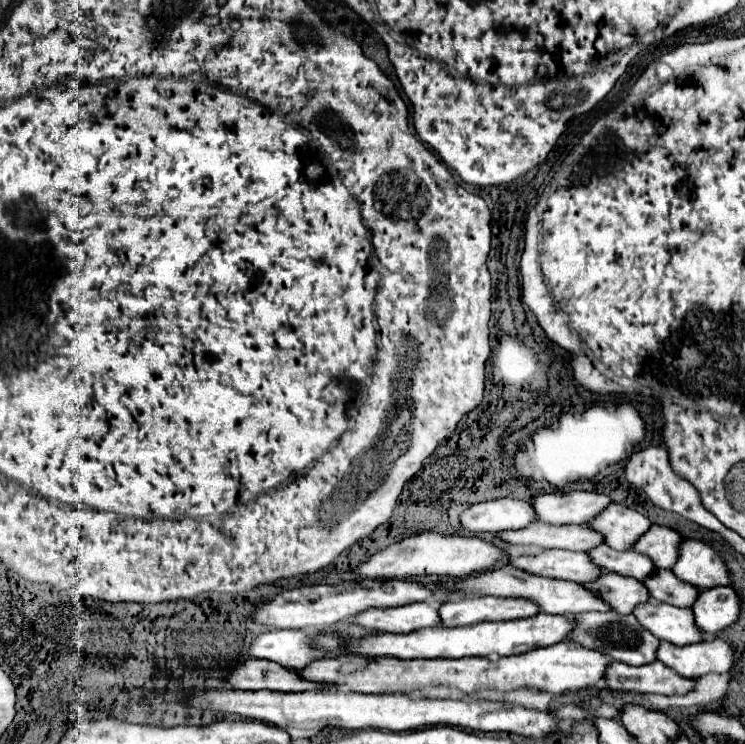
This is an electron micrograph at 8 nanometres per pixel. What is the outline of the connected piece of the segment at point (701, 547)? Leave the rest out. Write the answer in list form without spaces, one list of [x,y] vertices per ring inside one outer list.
[[[691,538],[681,540],[679,558],[671,568],[671,572],[679,580],[699,590],[729,584],[729,572],[725,570],[721,556],[701,540],[691,540]]]

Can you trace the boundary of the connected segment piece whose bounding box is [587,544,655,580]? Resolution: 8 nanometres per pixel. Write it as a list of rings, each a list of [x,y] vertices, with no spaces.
[[[599,544],[587,554],[589,560],[605,572],[617,572],[621,576],[631,576],[637,580],[645,580],[645,576],[651,576],[655,572],[653,564],[649,564],[649,558],[637,556],[637,552],[633,550],[613,552],[613,548],[605,548],[605,544]]]

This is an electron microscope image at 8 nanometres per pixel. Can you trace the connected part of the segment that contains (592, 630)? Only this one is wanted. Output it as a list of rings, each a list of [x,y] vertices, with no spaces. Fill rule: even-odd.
[[[581,612],[581,614],[565,614],[565,616],[575,624],[569,634],[569,640],[581,644],[583,648],[599,650],[601,654],[605,652],[611,660],[619,660],[631,666],[643,666],[655,660],[653,652],[657,650],[659,640],[651,632],[645,632],[645,628],[637,624],[637,618],[633,614],[621,616],[617,612]]]

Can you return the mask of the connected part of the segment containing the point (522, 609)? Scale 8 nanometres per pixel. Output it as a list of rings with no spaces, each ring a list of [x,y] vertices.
[[[495,596],[453,598],[439,608],[439,620],[445,628],[471,626],[479,622],[519,620],[535,616],[539,608],[527,600],[501,600]]]

